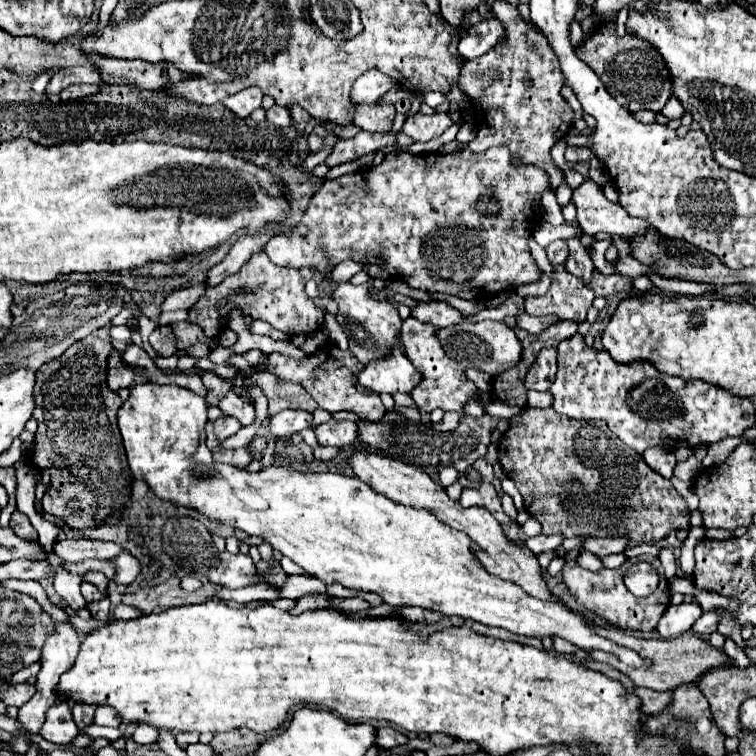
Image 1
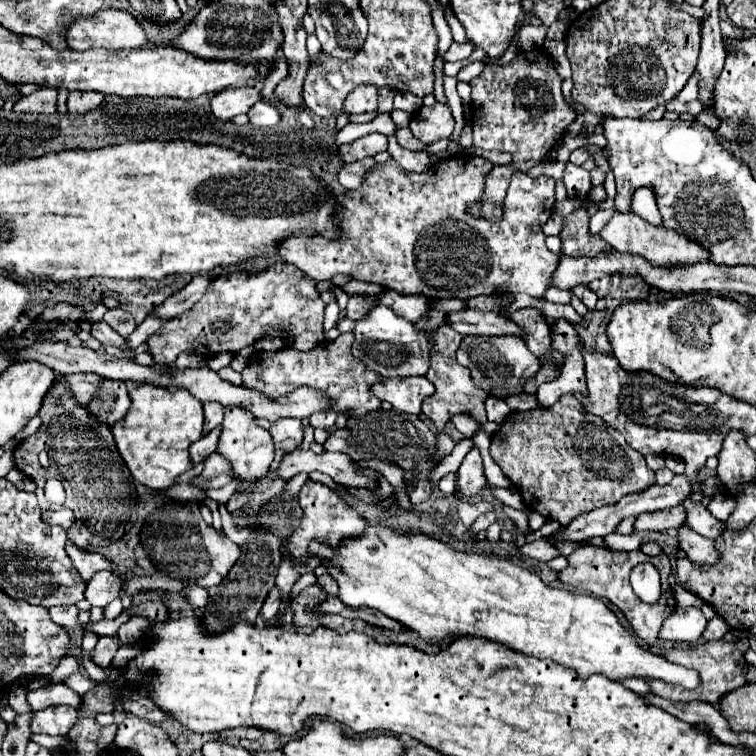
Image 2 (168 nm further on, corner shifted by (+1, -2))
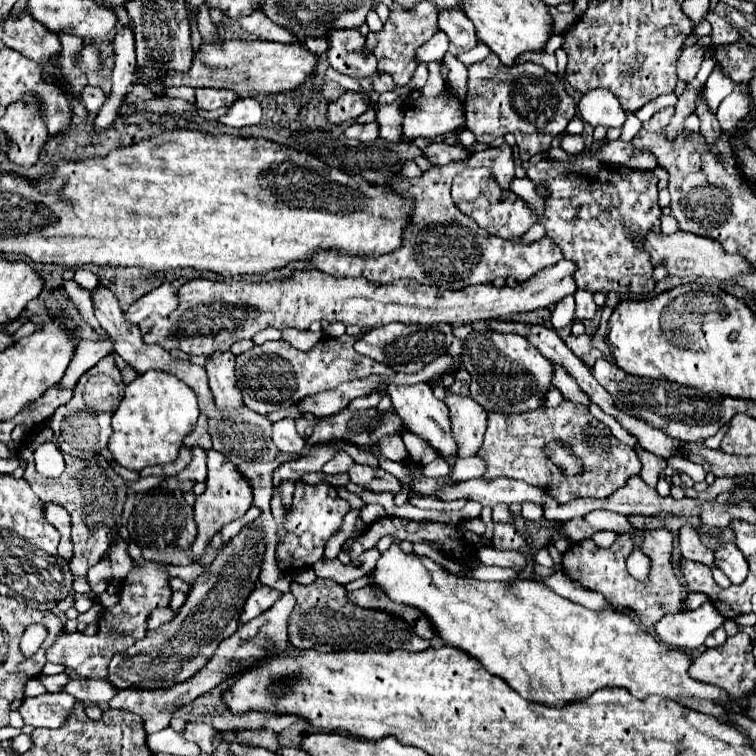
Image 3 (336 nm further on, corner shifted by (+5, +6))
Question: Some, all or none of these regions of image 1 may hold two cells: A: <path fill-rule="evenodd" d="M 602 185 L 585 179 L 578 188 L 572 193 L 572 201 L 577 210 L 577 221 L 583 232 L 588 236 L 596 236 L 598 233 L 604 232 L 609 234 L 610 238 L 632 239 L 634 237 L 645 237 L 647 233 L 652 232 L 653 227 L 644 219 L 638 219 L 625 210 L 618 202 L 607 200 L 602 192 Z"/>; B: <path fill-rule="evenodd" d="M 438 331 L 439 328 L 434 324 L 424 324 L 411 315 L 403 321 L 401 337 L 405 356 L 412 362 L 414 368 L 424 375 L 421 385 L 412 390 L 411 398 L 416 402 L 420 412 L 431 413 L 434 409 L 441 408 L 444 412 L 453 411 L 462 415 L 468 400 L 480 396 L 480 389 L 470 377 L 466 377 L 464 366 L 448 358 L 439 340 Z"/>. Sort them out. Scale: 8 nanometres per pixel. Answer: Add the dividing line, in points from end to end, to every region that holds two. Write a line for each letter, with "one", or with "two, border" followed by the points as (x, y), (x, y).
A: one
B: one

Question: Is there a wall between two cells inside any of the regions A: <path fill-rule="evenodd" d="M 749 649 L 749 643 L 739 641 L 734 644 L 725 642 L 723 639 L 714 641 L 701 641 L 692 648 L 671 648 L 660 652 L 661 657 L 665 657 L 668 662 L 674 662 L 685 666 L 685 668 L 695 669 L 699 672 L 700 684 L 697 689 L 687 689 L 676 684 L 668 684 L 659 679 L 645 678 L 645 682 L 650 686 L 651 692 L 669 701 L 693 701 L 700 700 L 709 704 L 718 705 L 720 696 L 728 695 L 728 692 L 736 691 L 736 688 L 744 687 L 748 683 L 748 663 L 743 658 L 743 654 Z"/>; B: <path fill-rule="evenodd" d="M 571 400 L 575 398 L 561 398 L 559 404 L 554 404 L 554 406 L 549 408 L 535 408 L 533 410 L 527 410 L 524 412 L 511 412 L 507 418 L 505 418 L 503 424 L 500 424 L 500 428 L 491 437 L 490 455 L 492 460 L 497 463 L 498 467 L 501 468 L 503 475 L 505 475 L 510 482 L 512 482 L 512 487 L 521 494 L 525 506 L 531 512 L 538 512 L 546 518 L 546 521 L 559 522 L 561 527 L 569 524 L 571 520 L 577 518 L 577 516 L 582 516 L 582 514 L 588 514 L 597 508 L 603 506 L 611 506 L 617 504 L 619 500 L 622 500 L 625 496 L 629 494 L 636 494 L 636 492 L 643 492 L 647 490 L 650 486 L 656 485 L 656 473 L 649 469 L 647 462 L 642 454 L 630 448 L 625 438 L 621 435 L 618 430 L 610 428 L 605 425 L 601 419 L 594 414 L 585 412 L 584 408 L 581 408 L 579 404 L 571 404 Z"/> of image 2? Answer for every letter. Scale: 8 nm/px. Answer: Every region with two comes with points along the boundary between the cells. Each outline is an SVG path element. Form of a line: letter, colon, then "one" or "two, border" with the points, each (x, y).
A: one
B: one

